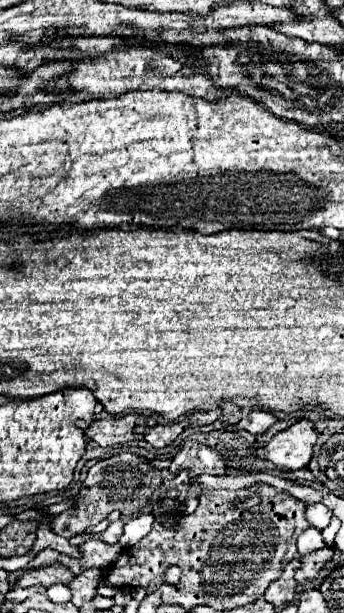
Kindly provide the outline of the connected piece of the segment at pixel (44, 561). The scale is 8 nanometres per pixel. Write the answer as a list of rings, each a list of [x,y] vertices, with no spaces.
[[[45,549],[45,551],[41,551],[25,569],[39,569],[39,567],[47,567],[47,565],[55,565],[57,563],[57,559],[59,559],[59,553],[57,551],[53,551],[53,549]]]

